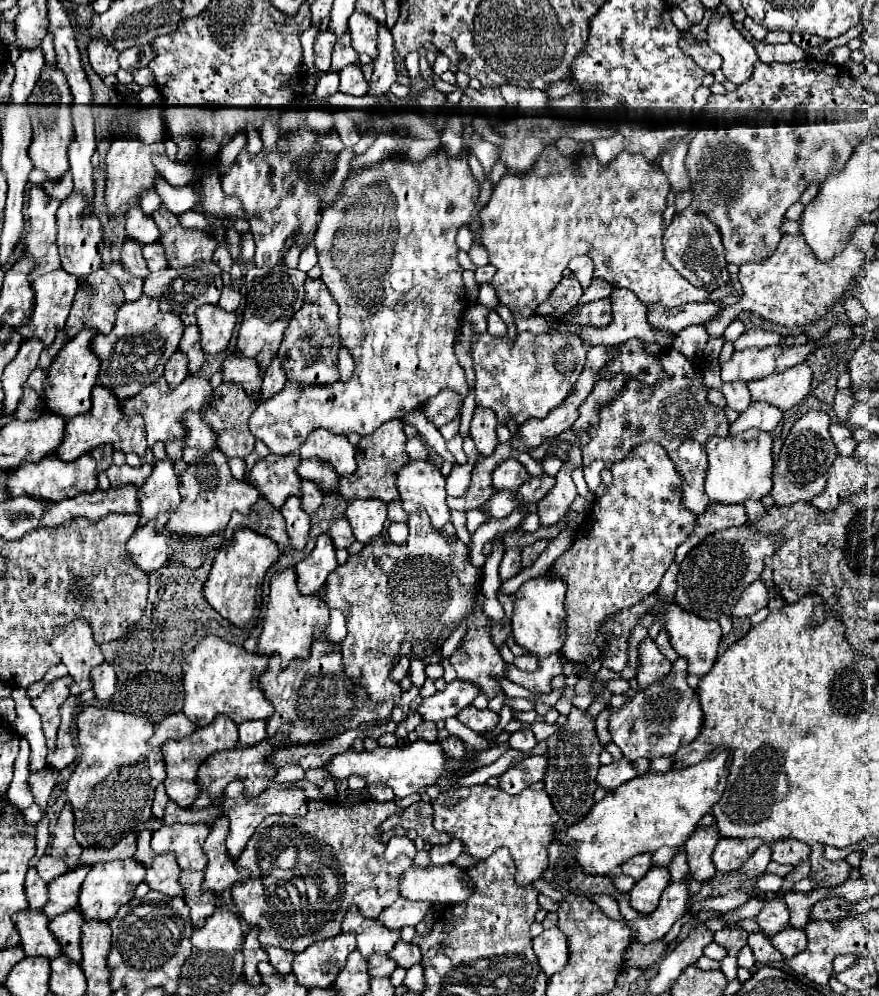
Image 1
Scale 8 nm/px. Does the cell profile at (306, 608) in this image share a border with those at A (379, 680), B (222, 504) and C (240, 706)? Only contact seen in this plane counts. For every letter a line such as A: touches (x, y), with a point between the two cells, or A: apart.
A: touches (324, 603)
B: apart
C: touches (261, 655)

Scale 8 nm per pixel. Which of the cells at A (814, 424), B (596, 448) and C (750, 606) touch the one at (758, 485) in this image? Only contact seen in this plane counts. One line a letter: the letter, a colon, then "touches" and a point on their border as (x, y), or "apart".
A: touches (771, 479)
B: touches (706, 462)
C: apart

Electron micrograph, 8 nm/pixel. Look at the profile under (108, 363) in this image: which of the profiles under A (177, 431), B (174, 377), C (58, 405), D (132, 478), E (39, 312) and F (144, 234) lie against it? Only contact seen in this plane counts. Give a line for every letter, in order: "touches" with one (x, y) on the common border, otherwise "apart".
A: touches (141, 389)
B: touches (167, 361)
C: touches (95, 356)
D: apart
E: apart
F: apart

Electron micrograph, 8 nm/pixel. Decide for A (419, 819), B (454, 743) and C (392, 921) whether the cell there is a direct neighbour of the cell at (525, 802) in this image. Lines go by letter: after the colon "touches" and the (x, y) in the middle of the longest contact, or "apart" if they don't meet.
A: touches (434, 826)
B: apart
C: apart

